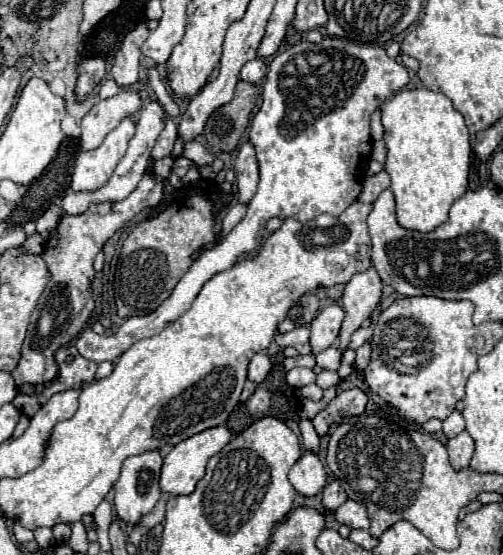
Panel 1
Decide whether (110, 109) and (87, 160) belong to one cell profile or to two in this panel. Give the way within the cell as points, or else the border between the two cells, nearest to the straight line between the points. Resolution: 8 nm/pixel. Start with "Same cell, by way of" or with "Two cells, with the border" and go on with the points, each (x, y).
Two cells, with the border (80, 151), (91, 151), (100, 147), (110, 131), (118, 127), (126, 117), (134, 117)

